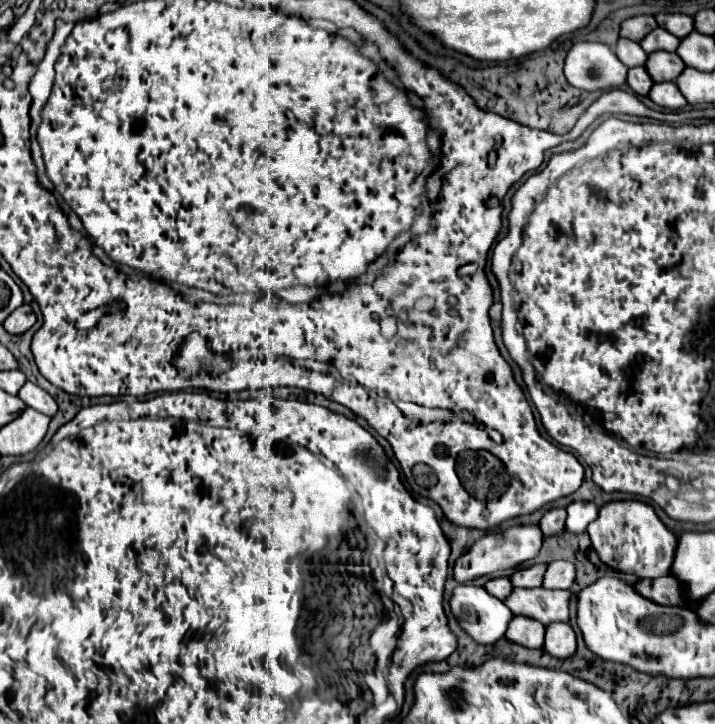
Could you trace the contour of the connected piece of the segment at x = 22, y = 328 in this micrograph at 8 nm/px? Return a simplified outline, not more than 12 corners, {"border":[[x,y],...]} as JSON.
{"border":[[29,304],[3,322],[9,334],[23,334],[35,324]]}

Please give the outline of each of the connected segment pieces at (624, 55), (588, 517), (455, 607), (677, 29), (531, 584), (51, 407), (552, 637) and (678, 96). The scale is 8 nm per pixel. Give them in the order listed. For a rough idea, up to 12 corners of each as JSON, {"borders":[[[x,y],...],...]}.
{"borders":[[[619,38],[615,54],[627,68],[645,66],[641,44]],[[571,502],[565,528],[583,534],[599,514],[595,502]],[[459,584],[449,604],[479,644],[497,642],[513,618],[483,586]],[[687,14],[655,16],[657,24],[685,38],[693,32],[693,18]],[[547,564],[517,570],[513,586],[537,588],[543,584]],[[33,382],[19,390],[27,406],[47,414],[57,414],[57,402],[49,392]],[[571,624],[547,626],[543,648],[569,658],[577,648]],[[675,82],[653,84],[649,98],[669,110],[687,106]]]}

